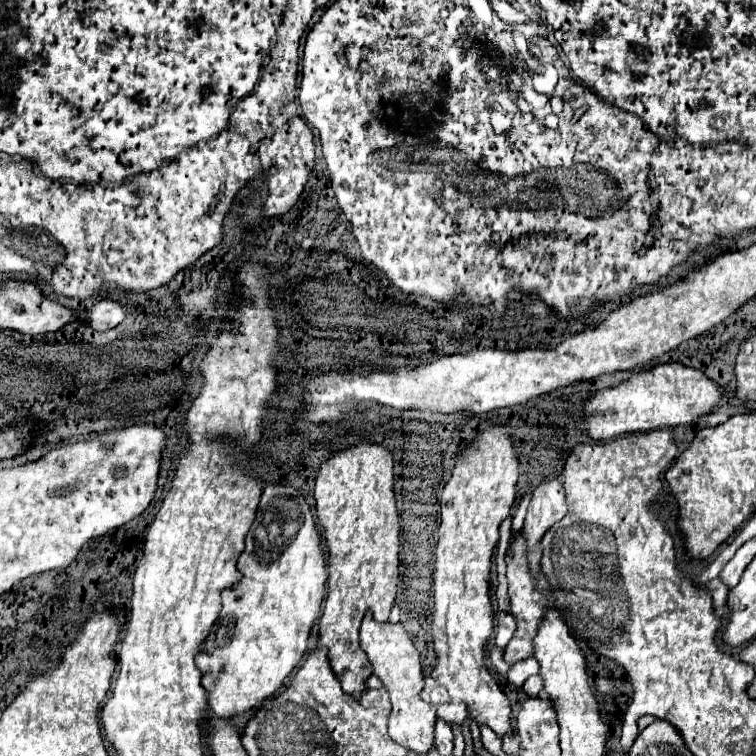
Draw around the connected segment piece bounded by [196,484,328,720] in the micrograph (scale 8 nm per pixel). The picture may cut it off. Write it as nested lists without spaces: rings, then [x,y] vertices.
[[[266,486],[262,492],[262,504],[258,504],[254,524],[246,536],[246,548],[238,558],[238,570],[242,580],[222,592],[222,610],[206,638],[204,652],[198,654],[198,668],[204,672],[202,686],[208,692],[210,710],[222,718],[230,720],[238,714],[244,714],[256,708],[268,696],[274,696],[300,664],[310,628],[320,614],[324,584],[326,584],[326,566],[322,540],[314,524],[310,504],[300,496],[292,486]]]

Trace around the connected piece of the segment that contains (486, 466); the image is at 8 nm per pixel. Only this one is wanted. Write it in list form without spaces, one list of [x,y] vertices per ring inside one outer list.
[[[490,426],[480,432],[474,442],[458,454],[458,464],[452,472],[452,478],[444,486],[440,498],[440,530],[436,544],[434,560],[434,610],[432,610],[432,640],[436,652],[436,666],[429,677],[425,678],[424,692],[420,696],[425,702],[436,708],[437,718],[446,724],[464,726],[466,720],[476,720],[482,726],[488,726],[496,732],[498,738],[506,734],[512,736],[510,724],[510,700],[504,696],[498,680],[490,674],[484,664],[484,650],[494,628],[494,610],[490,602],[490,564],[492,552],[498,544],[498,528],[504,518],[510,516],[510,508],[516,498],[516,480],[518,480],[518,458],[514,446],[508,438],[508,426]]]

